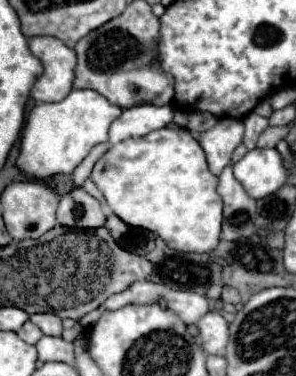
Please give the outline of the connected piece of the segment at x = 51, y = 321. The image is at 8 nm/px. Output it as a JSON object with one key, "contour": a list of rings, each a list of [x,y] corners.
{"contour":[[[33,314],[31,322],[37,324],[43,330],[43,334],[49,334],[49,336],[61,336],[63,332],[61,318],[57,314]]]}

